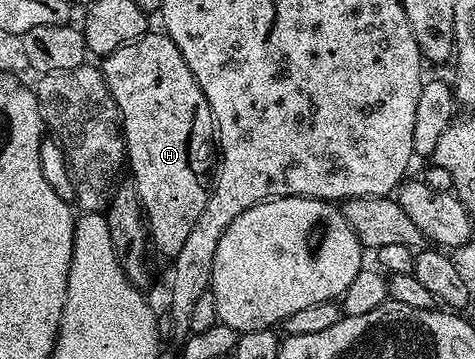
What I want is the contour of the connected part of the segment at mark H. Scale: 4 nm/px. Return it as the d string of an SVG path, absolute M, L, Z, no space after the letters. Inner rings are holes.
M147 32L131 44L104 55L105 63L100 63L99 69L121 113L127 170L133 173L131 181L137 187L145 212L152 249L158 250L165 260L172 260L179 248L183 248L187 236L191 236L191 228L209 199L211 171L215 166L215 127L207 96L203 96L203 88L199 88L191 68L187 68L187 60L183 60L168 34L153 33Z

